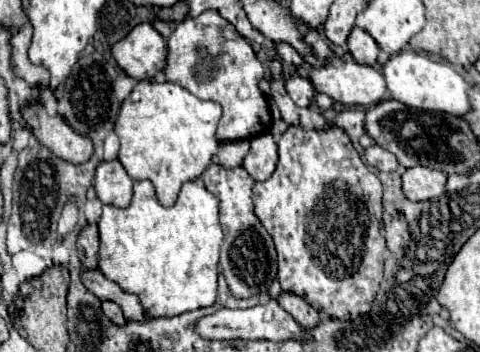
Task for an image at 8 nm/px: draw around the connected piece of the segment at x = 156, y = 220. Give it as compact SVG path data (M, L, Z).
M136 181L132 203L126 209L106 205L98 223L100 249L98 269L110 281L118 283L122 291L136 293L140 303L150 317L176 317L186 311L210 307L216 301L216 279L218 279L218 257L222 245L222 227L218 221L218 199L208 193L200 181L188 181L184 191L178 195L174 207L162 207L156 199L150 181Z

